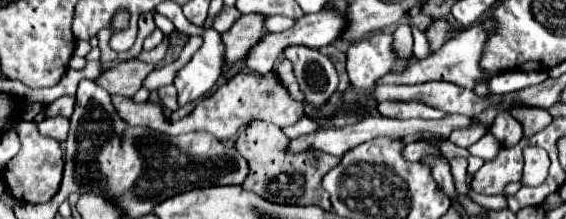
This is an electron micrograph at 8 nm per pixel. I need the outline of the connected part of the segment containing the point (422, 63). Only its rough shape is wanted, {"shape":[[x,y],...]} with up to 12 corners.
{"shape":[[491,22],[459,32],[437,54],[377,84],[487,82],[477,62]]}

